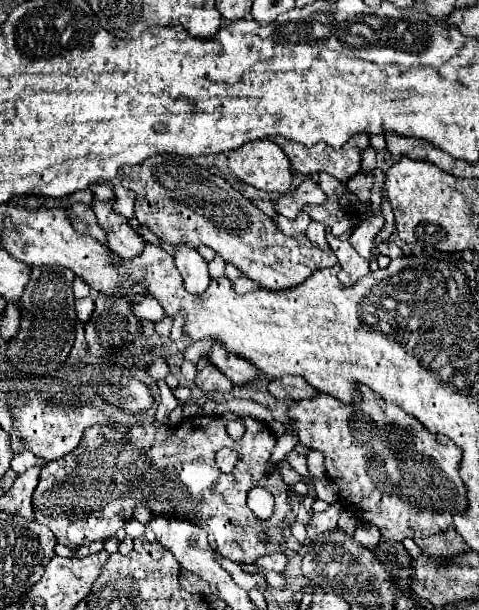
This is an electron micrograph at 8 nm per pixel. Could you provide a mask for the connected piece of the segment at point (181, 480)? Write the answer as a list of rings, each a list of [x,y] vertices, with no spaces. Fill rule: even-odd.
[[[192,417],[184,421],[178,427],[164,427],[158,421],[144,423],[144,425],[132,425],[126,435],[116,435],[116,431],[110,431],[110,427],[90,427],[86,435],[82,437],[80,447],[70,451],[70,455],[64,455],[62,459],[48,463],[42,473],[40,481],[34,489],[32,507],[34,507],[34,519],[40,525],[46,525],[58,543],[66,547],[80,547],[90,545],[92,541],[102,541],[110,535],[114,535],[118,529],[124,527],[124,519],[132,517],[132,511],[138,503],[146,503],[150,511],[158,513],[172,513],[182,515],[184,519],[194,521],[194,525],[206,529],[210,545],[216,545],[216,551],[222,557],[232,559],[234,563],[254,563],[258,557],[276,551],[278,549],[278,537],[282,539],[284,523],[282,519],[290,513],[290,487],[280,479],[280,473],[274,471],[270,477],[264,475],[270,453],[276,445],[276,437],[266,427],[266,423],[256,421],[252,417],[244,417],[244,437],[232,439],[226,431],[226,419],[224,417]],[[222,447],[230,447],[238,453],[238,463],[232,473],[222,473],[214,463],[214,453]],[[252,487],[264,487],[274,493],[276,507],[270,519],[258,519],[246,505],[246,495]],[[260,535],[272,535],[264,543]]]

